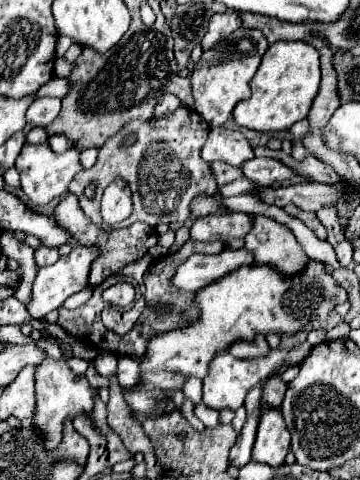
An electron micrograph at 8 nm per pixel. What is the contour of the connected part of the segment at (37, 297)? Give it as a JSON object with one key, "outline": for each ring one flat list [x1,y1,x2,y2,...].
{"outline":[[76,244,68,256,60,256,60,260,56,264,40,268,38,274,36,274,34,286,32,286,32,300,26,306,28,312,32,314,32,318,36,318,36,320,44,318,48,312,60,308,68,296,72,296,72,294,80,292,82,288,86,288,90,266,92,266,92,260,96,260,96,254,100,254,98,246,80,246,80,244]]}

